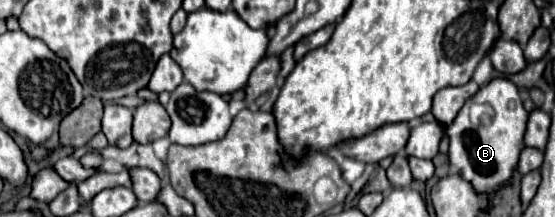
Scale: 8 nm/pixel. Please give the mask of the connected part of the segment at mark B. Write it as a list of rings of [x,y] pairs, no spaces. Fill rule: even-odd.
[[[494,77],[478,89],[460,109],[458,117],[446,127],[450,139],[450,165],[460,167],[460,175],[474,185],[478,193],[492,193],[496,187],[506,185],[512,171],[518,165],[518,155],[524,149],[528,113],[522,105],[522,97],[516,85],[506,77]],[[472,101],[484,101],[494,109],[494,115],[482,115],[480,125],[474,125],[468,117]]]

